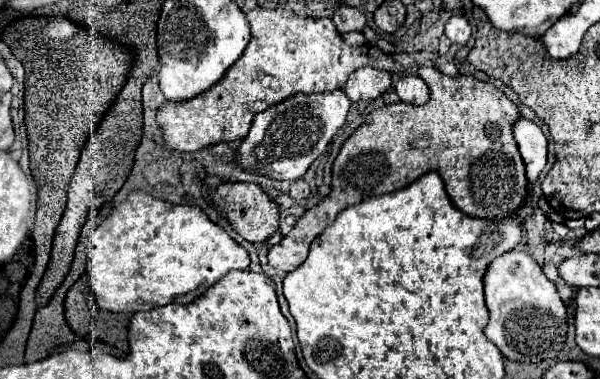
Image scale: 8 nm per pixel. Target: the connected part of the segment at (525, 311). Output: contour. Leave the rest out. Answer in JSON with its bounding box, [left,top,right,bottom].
[483,251,567,363]

